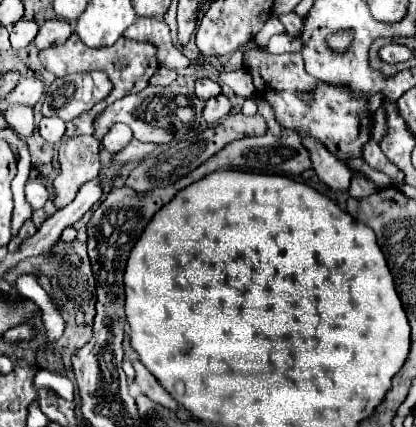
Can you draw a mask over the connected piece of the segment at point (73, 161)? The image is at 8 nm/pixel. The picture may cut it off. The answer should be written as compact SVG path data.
M72 136L66 138L60 144L58 150L58 162L60 162L60 172L52 180L54 188L54 204L56 208L64 208L70 204L86 182L94 180L98 176L100 160L98 160L98 146L100 140L92 136Z

